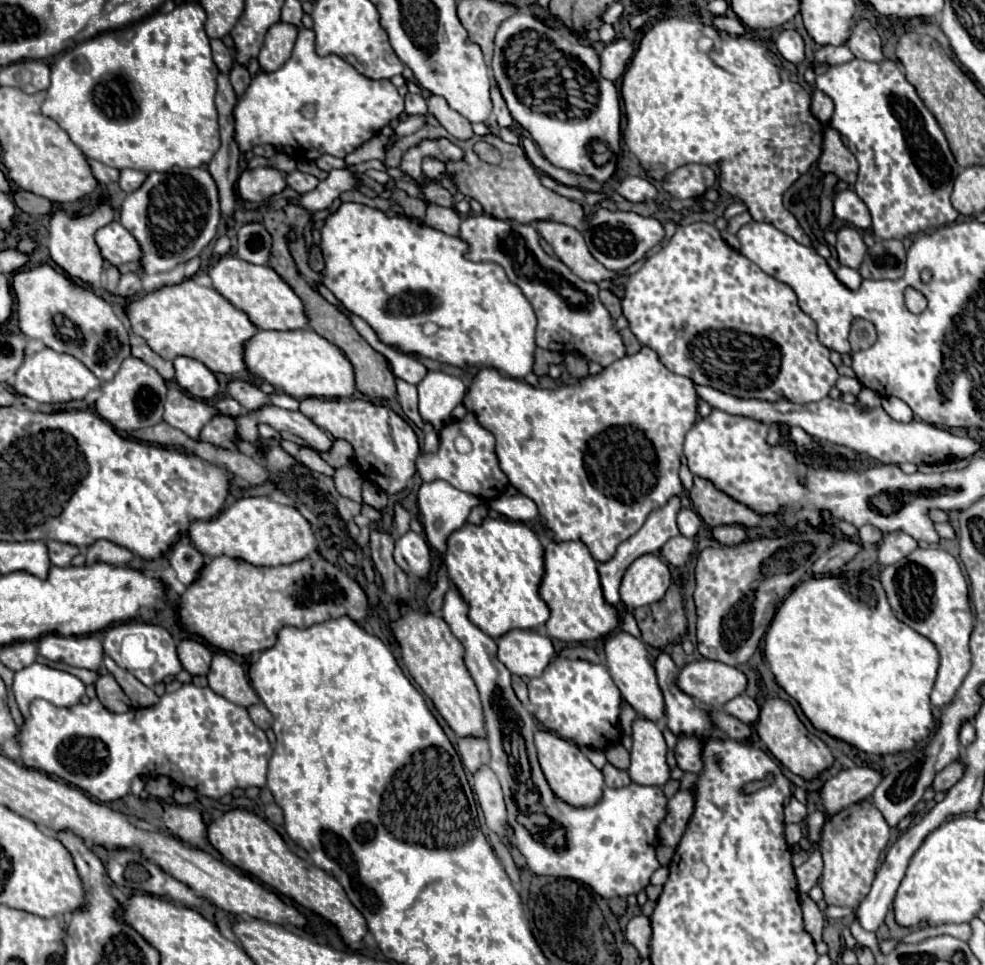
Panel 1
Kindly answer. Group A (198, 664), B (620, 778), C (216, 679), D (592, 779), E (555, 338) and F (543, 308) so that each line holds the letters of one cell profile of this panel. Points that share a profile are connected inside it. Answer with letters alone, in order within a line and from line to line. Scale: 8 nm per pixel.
A
B
C
D
E F

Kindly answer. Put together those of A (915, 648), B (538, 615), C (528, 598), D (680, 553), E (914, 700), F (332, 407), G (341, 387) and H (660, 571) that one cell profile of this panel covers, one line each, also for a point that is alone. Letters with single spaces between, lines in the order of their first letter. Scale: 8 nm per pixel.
A E
B C
D
F
G
H

